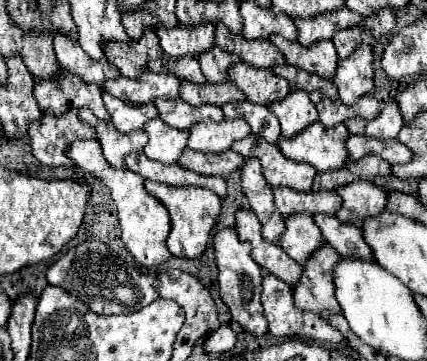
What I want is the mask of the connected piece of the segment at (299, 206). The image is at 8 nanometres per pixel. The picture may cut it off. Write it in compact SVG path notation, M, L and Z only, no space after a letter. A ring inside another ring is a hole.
M273 187L273 195L283 217L293 213L335 215L341 207L341 197L335 191L295 191L291 187Z

